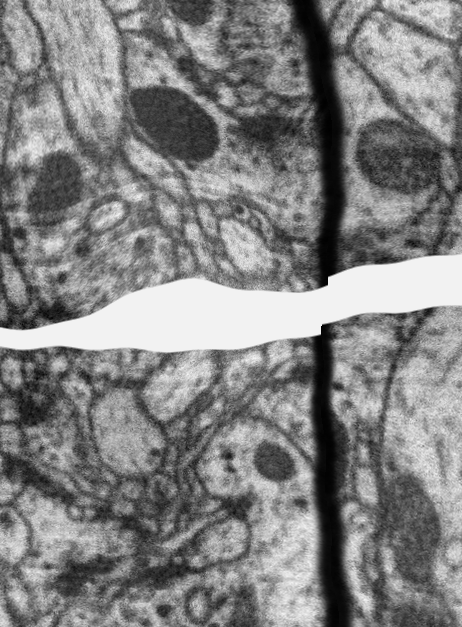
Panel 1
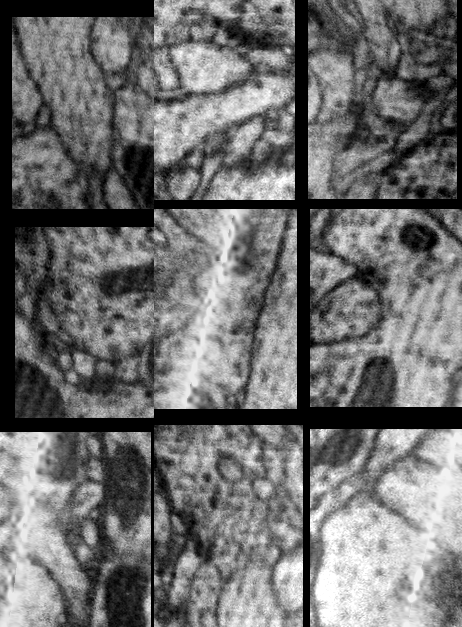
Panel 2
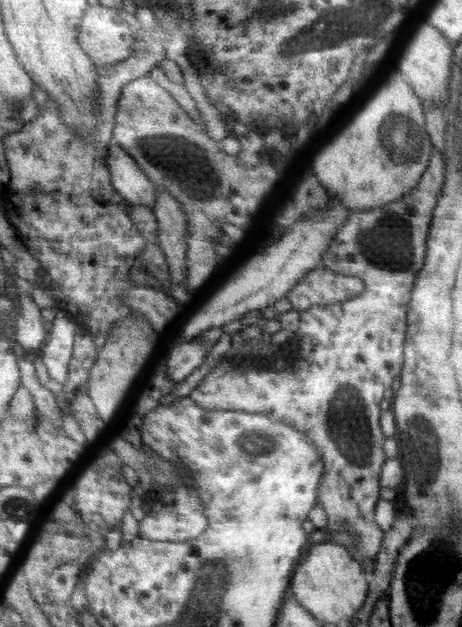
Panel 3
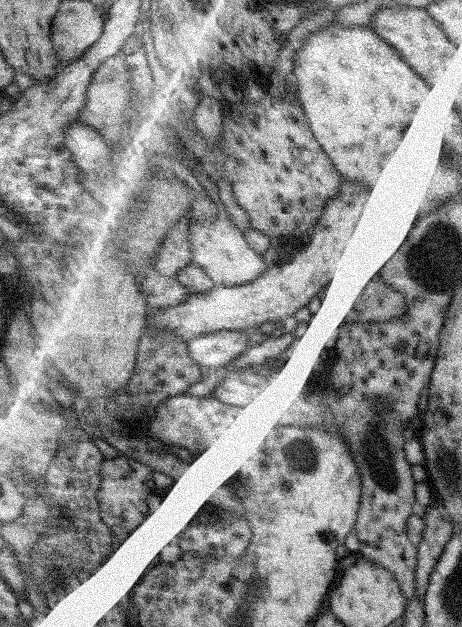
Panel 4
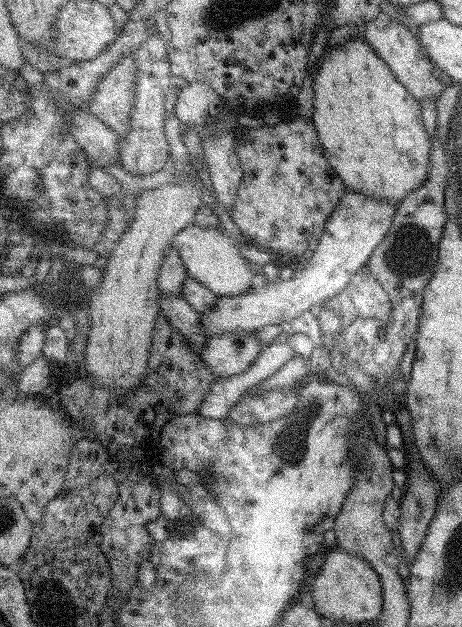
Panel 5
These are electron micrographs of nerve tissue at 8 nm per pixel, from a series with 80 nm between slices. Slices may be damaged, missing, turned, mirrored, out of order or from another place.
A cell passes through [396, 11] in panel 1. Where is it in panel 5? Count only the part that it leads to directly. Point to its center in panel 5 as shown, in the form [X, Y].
[461, 54]

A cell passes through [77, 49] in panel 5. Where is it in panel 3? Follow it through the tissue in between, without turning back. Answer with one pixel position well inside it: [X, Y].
[107, 38]

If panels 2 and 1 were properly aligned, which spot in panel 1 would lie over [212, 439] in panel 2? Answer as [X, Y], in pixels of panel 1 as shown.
[84, 193]

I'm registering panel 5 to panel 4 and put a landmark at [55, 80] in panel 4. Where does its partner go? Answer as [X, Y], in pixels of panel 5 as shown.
[70, 74]

